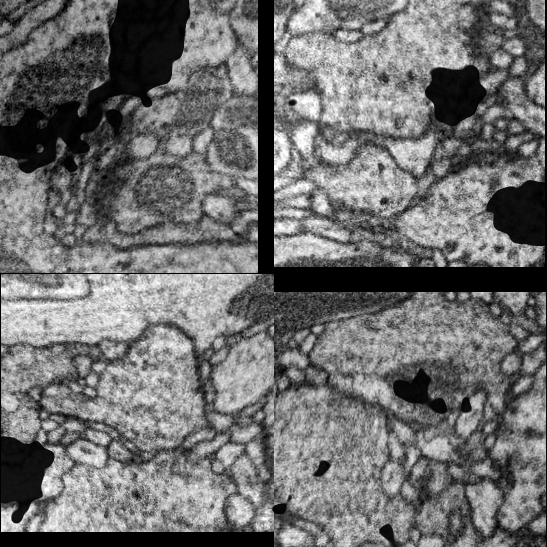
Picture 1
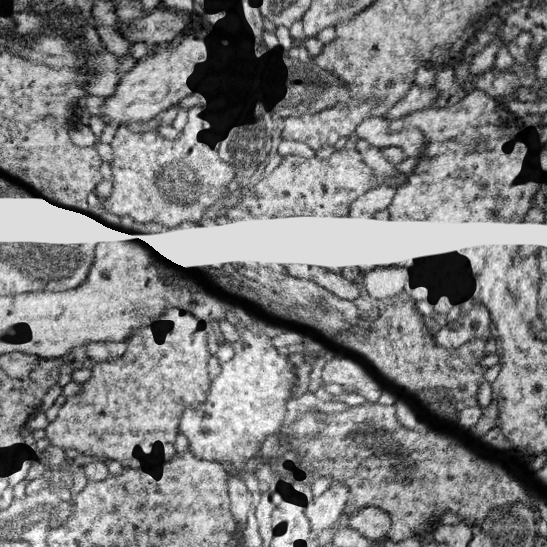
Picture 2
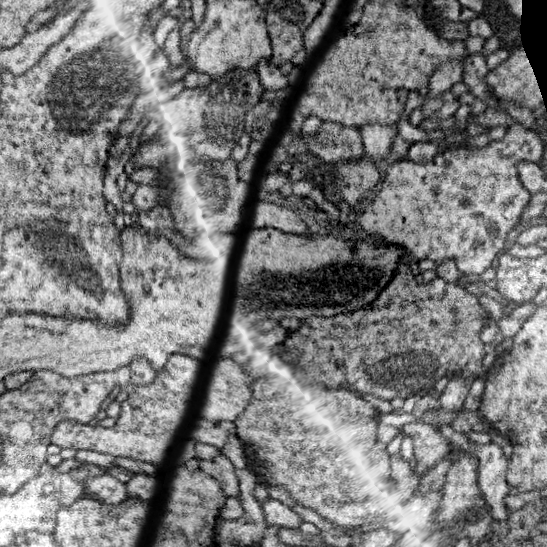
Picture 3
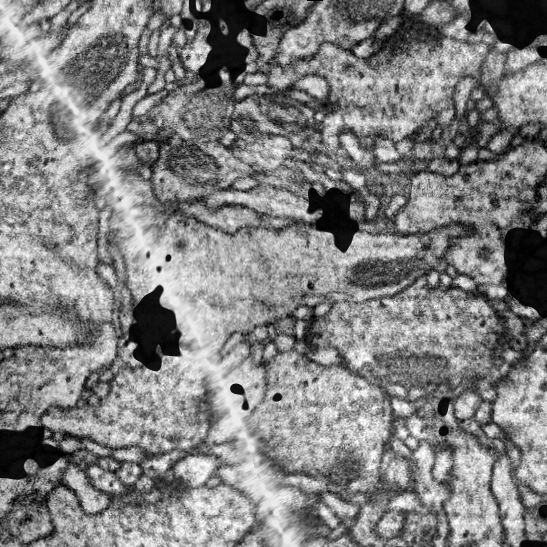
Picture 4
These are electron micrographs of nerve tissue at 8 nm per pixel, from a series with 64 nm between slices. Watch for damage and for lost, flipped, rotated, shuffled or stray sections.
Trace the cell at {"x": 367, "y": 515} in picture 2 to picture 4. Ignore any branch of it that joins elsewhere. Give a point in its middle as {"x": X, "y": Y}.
{"x": 389, "y": 527}

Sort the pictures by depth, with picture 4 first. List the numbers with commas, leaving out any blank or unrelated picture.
4, 3, 1, 2

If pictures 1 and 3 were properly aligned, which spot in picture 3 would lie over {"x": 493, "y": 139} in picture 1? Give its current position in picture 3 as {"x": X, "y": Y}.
{"x": 460, "y": 124}

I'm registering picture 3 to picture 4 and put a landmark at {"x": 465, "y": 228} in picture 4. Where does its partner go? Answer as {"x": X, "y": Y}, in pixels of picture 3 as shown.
{"x": 446, "y": 216}

